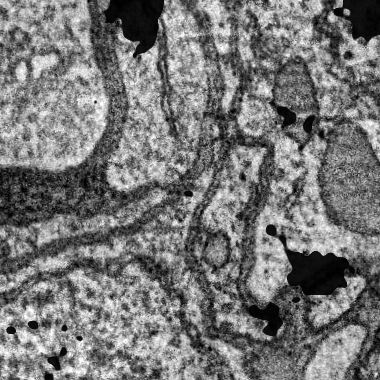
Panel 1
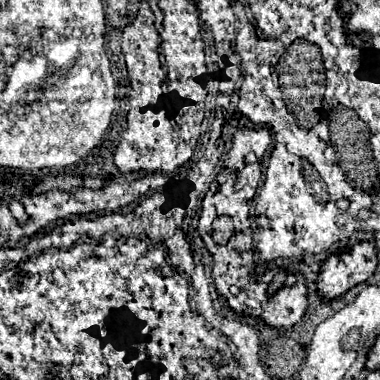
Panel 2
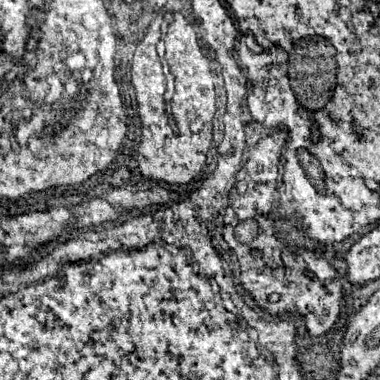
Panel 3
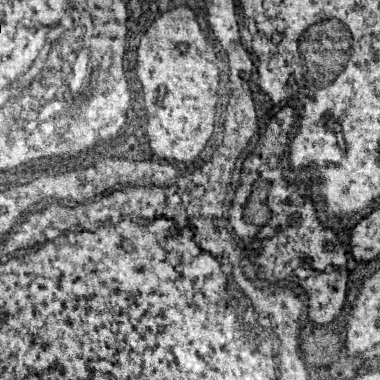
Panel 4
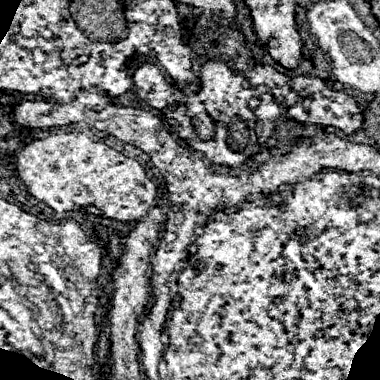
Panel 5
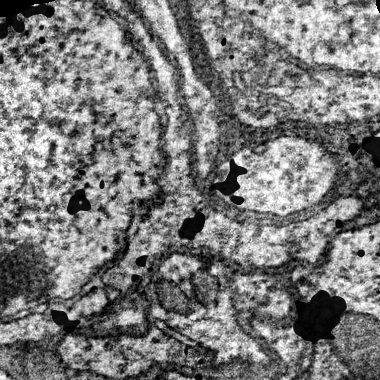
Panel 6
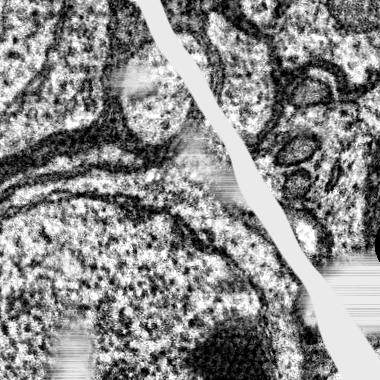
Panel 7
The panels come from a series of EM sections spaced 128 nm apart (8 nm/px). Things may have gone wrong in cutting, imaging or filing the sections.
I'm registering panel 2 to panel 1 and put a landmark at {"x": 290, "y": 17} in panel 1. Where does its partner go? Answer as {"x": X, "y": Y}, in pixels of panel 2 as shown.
{"x": 292, "y": 10}

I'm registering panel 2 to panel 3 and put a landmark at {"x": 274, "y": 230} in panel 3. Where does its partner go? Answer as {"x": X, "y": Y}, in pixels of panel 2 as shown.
{"x": 258, "y": 217}

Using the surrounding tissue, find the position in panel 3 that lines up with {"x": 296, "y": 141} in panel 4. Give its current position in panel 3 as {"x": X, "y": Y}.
{"x": 293, "y": 150}

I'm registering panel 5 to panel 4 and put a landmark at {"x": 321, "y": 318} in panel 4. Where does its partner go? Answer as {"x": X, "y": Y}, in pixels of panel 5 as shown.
{"x": 355, "y": 131}

